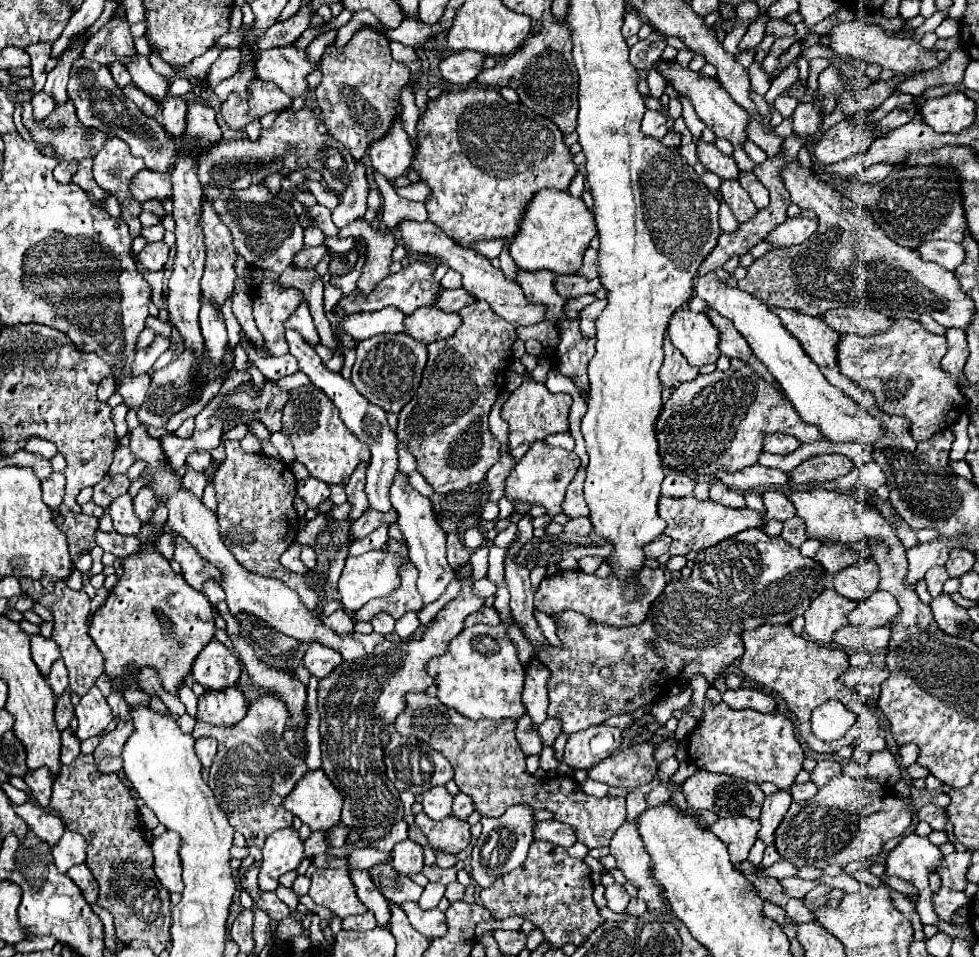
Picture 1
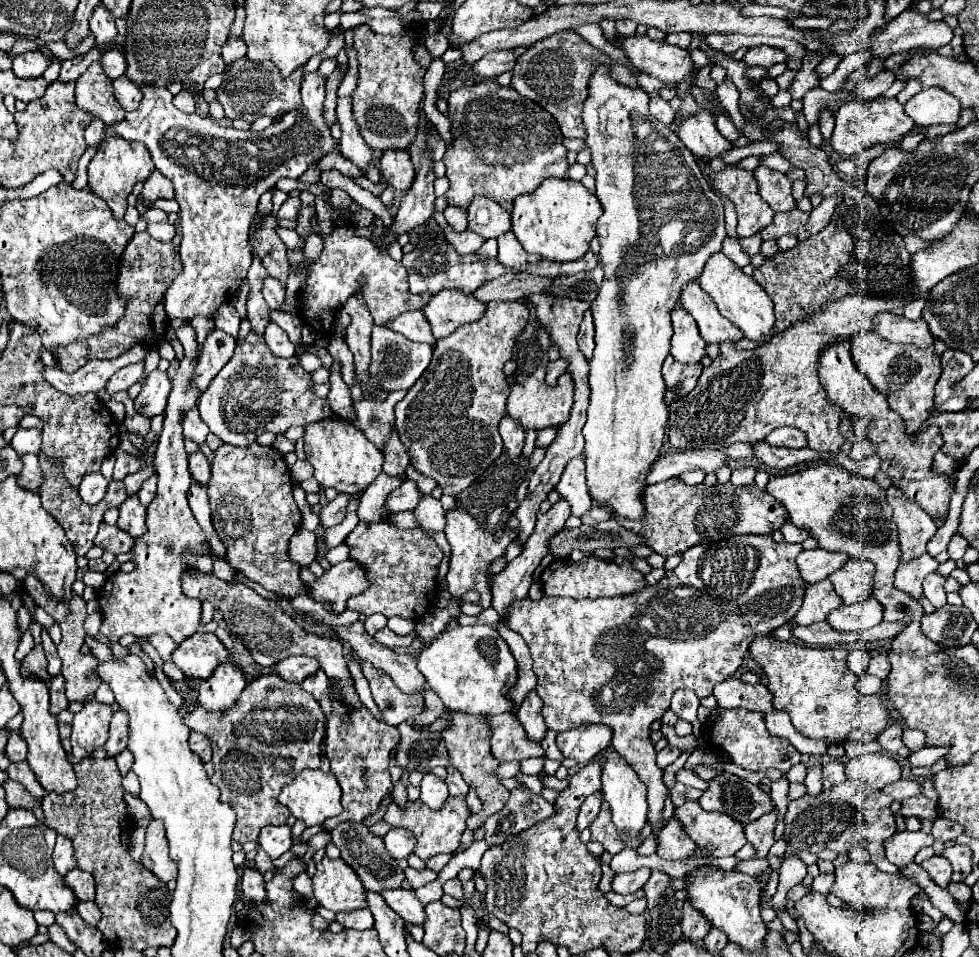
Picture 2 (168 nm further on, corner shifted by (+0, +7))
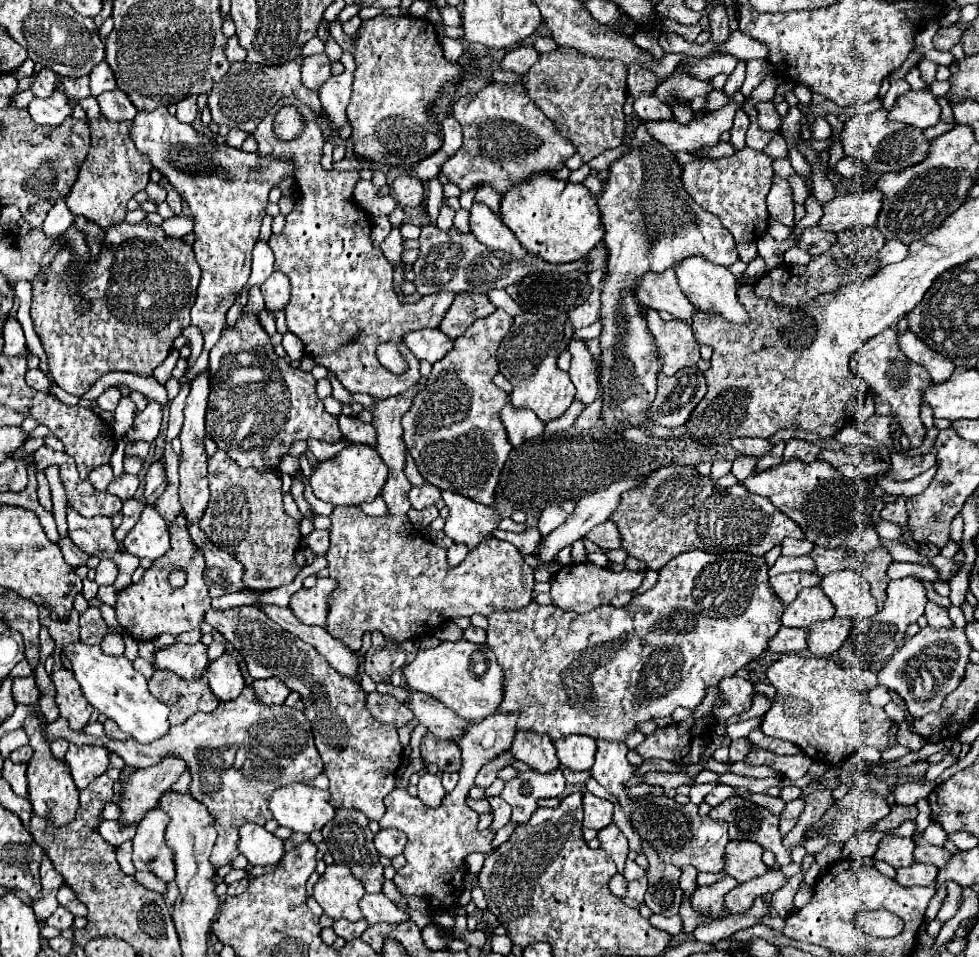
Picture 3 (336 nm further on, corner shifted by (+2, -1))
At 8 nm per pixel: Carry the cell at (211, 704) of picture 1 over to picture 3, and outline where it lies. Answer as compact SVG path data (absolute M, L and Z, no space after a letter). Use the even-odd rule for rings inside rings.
M223 654L221 658L213 660L207 668L207 680L213 696L219 702L229 702L235 700L241 690L245 688L245 680L241 676L239 664L229 658L229 654Z

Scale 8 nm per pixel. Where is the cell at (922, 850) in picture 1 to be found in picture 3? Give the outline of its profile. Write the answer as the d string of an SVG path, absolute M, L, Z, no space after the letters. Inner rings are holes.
M885 836L879 842L879 848L875 852L875 860L883 860L883 862L891 864L893 868L903 868L903 866L909 866L915 862L913 852L915 852L913 838Z

